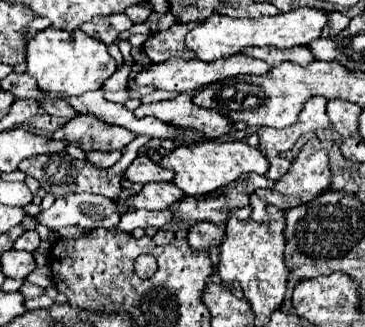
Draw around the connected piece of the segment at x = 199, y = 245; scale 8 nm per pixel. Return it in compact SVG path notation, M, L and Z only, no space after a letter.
M195 223L189 229L189 245L193 249L209 249L213 245L219 245L223 239L225 227L223 225L213 225L213 223Z

